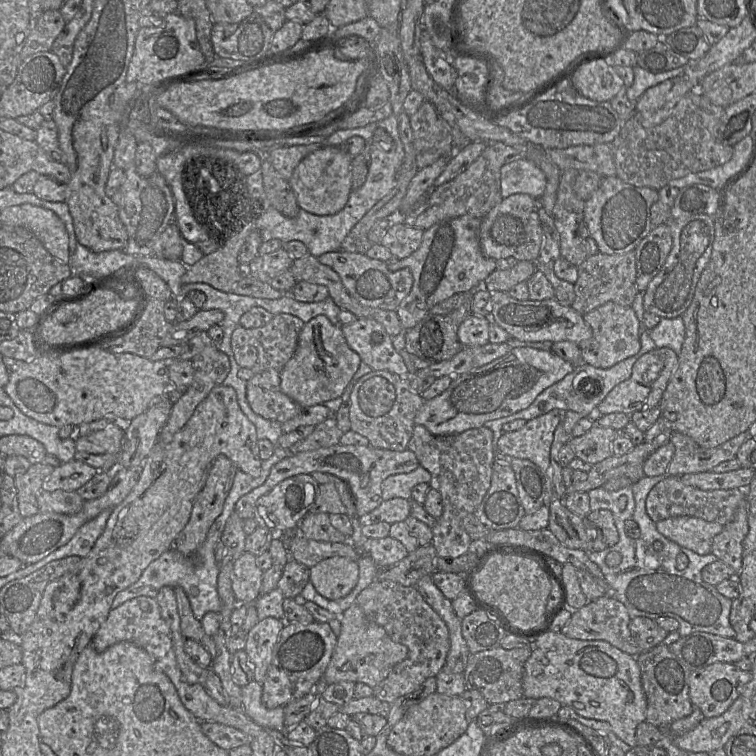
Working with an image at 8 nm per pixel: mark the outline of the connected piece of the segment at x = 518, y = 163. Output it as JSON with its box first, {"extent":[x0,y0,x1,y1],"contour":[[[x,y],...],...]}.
{"extent":[501,159,546,200],"contour":[[[519,159],[501,168],[501,195],[528,194],[539,200],[546,189],[544,172],[531,160]]]}

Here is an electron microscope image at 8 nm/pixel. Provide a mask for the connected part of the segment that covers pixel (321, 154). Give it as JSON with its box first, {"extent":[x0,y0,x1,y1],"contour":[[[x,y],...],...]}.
{"extent":[289,145,352,215],"contour":[[[323,145],[295,168],[289,183],[300,209],[315,215],[333,215],[346,205],[352,191],[352,157],[339,147]]]}

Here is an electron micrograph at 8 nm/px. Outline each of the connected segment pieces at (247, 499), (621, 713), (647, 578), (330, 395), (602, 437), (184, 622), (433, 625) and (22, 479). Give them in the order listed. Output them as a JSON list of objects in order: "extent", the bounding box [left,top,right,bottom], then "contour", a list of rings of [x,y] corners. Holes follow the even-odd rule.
[{"extent":[234,444,419,520],"contour":[[[340,444],[290,455],[273,466],[263,485],[242,496],[235,505],[234,512],[243,520],[254,516],[254,507],[259,498],[269,493],[285,479],[314,472],[329,473],[346,482],[354,496],[357,517],[364,518],[382,502],[382,482],[389,476],[410,473],[418,468],[419,462],[413,452],[393,451],[372,446],[343,446]]]},{"extent":[523,631,647,747],"contour":[[[550,631],[534,641],[529,641],[529,647],[531,648],[531,655],[527,659],[523,670],[523,695],[527,698],[539,699],[543,697],[548,697],[557,700],[562,706],[568,706],[572,708],[577,714],[582,717],[606,721],[611,725],[611,731],[622,741],[630,745],[631,747],[638,746],[636,739],[636,729],[637,726],[646,721],[646,711],[647,711],[647,698],[644,692],[641,672],[637,662],[637,657],[623,652],[617,647],[613,646],[607,641],[603,640],[579,640],[574,638],[569,638],[563,633]]]},{"extent":[586,475,736,638],"contour":[[[644,475],[638,482],[619,490],[609,491],[604,487],[598,487],[587,492],[590,510],[607,509],[611,511],[619,535],[618,542],[611,547],[600,551],[586,551],[588,557],[600,568],[613,590],[613,596],[625,605],[631,618],[639,616],[653,620],[662,616],[675,618],[679,622],[677,632],[681,637],[693,632],[707,632],[735,638],[736,632],[730,623],[733,600],[719,593],[716,586],[705,582],[701,574],[706,565],[718,558],[712,552],[700,555],[668,539],[657,530],[656,522],[647,514],[646,498],[651,489],[666,476],[648,477]],[[622,496],[627,499],[623,510],[618,507],[618,500]],[[628,519],[633,519],[638,524],[640,538],[632,539],[627,536],[624,523]],[[655,541],[663,543],[661,551],[653,549]],[[610,552],[621,554],[621,563],[618,566],[609,567],[606,564],[605,559]],[[680,552],[685,553],[689,560],[688,566],[683,570],[678,570],[676,567],[675,559]]]},{"extent":[280,315,361,409],"contour":[[[318,315],[306,323],[299,335],[298,345],[293,357],[280,373],[281,391],[303,409],[341,397],[361,364],[359,355],[347,344],[341,325],[334,325],[323,315]]]},{"extent":[568,424,617,464],"contour":[[[594,424],[589,431],[579,437],[571,437],[568,443],[580,460],[597,464],[613,455],[613,442],[617,431]]]},{"extent":[174,587,216,657],"contour":[[[175,587],[174,592],[178,604],[181,633],[186,639],[193,639],[202,644],[211,657],[216,657],[216,644],[214,638],[208,636],[199,620],[194,616],[189,599],[181,587]]]},{"extent":[356,579,450,703],"contour":[[[376,579],[359,593],[356,603],[368,619],[384,628],[394,642],[408,649],[407,657],[373,688],[373,695],[381,702],[393,703],[397,698],[414,692],[427,678],[436,676],[445,666],[450,649],[448,628],[415,586]]]},{"extent":[14,457,60,518],"contour":[[[48,457],[47,461],[32,464],[24,474],[14,477],[18,506],[23,518],[39,513],[38,493],[42,490],[44,480],[60,464],[55,458]]]}]

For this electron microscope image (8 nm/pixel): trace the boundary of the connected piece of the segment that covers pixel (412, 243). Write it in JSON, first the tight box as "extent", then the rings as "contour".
{"extent":[381,219,423,259],"contour":[[[396,219],[388,228],[381,244],[393,254],[395,259],[404,259],[419,248],[423,233],[423,229],[409,226],[402,219]]]}

